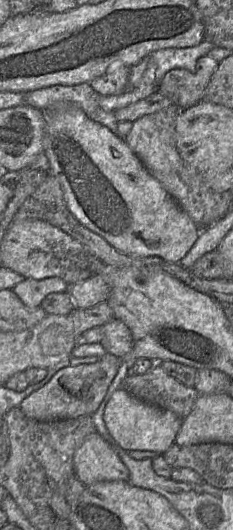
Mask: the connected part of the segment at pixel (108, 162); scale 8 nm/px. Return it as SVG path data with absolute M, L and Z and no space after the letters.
M62 101L51 104L42 110L45 119L44 152L49 160L49 172L60 182L64 200L69 211L85 227L103 237L115 249L131 257L159 257L170 263L179 263L198 239L201 228L180 208L176 201L145 168L138 156L130 149L121 136L92 120L79 106Z

